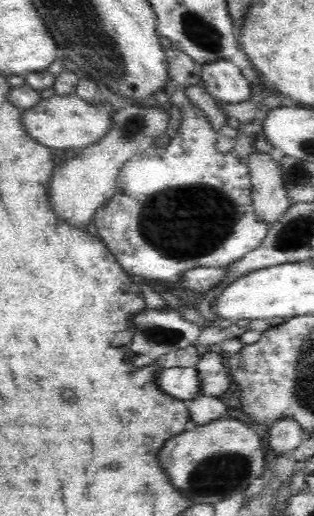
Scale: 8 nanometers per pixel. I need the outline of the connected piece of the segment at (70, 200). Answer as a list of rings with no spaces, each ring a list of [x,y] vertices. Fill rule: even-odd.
[[[130,103],[117,111],[113,130],[99,143],[77,150],[77,156],[63,158],[63,162],[56,166],[48,192],[53,210],[69,224],[85,229],[95,211],[114,195],[118,173],[124,164],[154,145],[155,138],[169,128],[169,117],[167,110],[159,110],[159,105],[143,107],[141,104]]]

